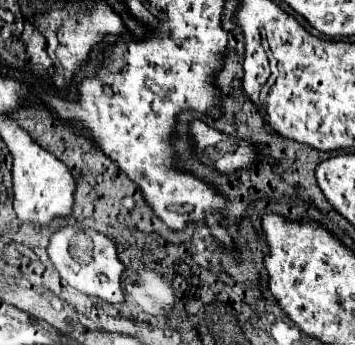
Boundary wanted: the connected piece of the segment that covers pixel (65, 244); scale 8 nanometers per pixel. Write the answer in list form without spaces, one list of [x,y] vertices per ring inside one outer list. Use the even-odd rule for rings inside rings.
[[[67,225],[67,227],[61,227],[59,231],[55,231],[49,239],[49,247],[47,247],[47,255],[49,259],[53,261],[55,269],[59,271],[59,275],[75,289],[87,293],[87,295],[95,295],[95,297],[101,297],[105,301],[111,301],[111,303],[121,303],[123,301],[123,289],[121,289],[121,275],[125,271],[125,265],[117,259],[117,253],[115,253],[115,243],[109,241],[109,237],[97,233],[91,229],[89,233],[89,239],[91,239],[91,245],[85,245],[85,253],[91,251],[91,257],[89,261],[85,261],[87,257],[71,257],[69,253],[69,245],[71,245],[71,239],[77,237],[77,233],[85,233],[83,229],[79,227],[73,227],[73,225]]]

